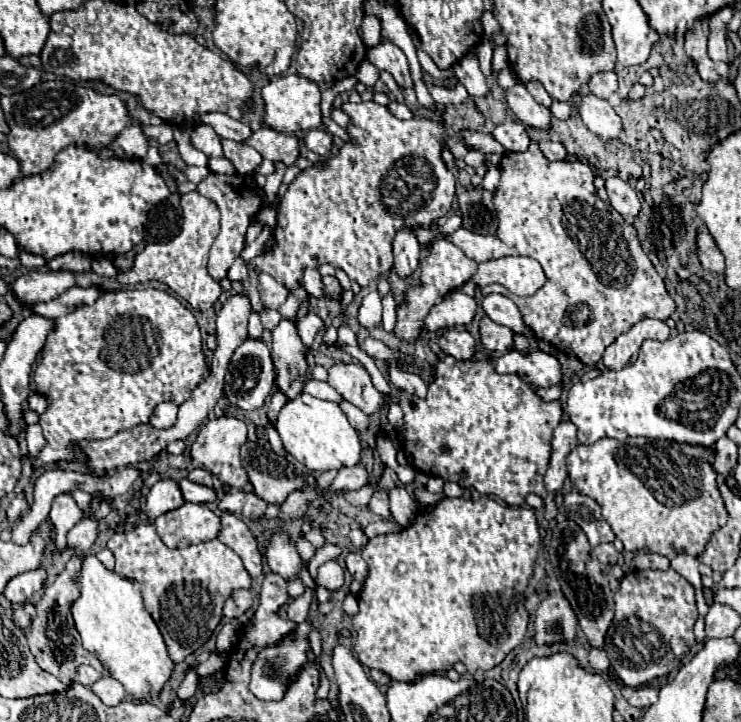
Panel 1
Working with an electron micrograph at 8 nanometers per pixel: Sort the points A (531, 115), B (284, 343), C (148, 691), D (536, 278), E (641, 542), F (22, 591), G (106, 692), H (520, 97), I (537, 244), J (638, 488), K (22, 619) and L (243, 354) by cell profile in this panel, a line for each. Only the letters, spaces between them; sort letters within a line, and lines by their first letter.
A H
B
C
D
E J
F
G
I
K
L

